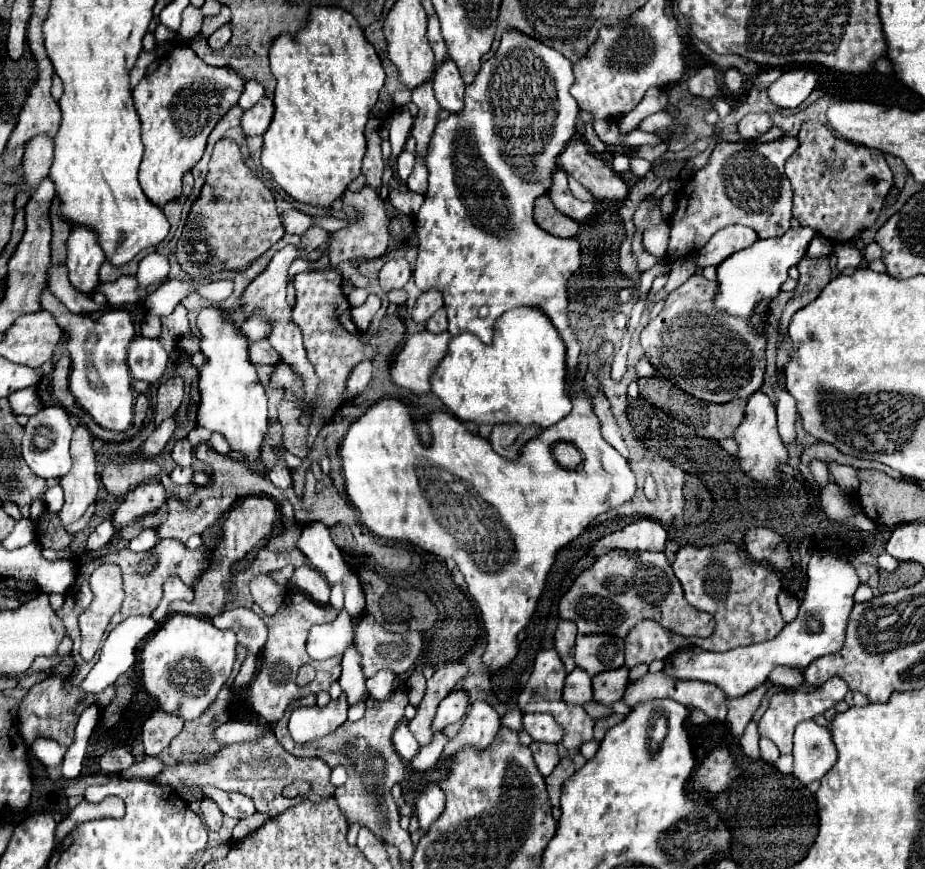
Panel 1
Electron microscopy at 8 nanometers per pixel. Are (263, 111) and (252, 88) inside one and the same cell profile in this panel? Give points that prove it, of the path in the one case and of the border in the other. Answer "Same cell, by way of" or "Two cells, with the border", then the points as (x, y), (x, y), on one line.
Two cells, with the border (244, 110), (249, 110), (251, 109), (251, 107), (254, 107), (255, 103), (258, 103), (261, 99), (264, 99), (264, 96), (266, 94)

